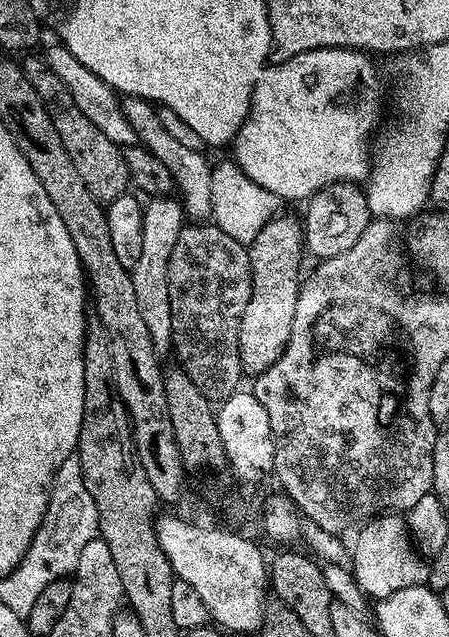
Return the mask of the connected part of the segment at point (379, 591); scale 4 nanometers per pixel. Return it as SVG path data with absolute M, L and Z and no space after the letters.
M392 512L377 515L369 519L357 534L350 552L350 566L354 579L367 597L377 600L403 588L425 585L429 581L429 565L414 549L406 521L401 515Z

